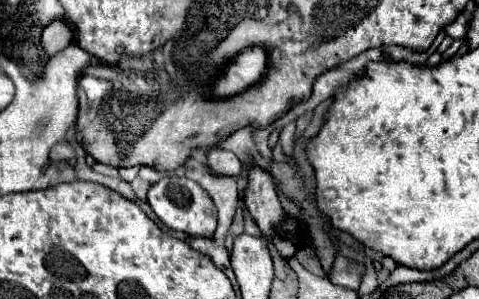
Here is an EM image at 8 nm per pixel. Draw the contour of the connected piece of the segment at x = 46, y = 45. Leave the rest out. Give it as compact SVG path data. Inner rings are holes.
M56 20L52 24L48 24L42 32L42 48L48 54L48 58L56 56L58 50L64 50L70 42L72 42L72 30L68 24Z

